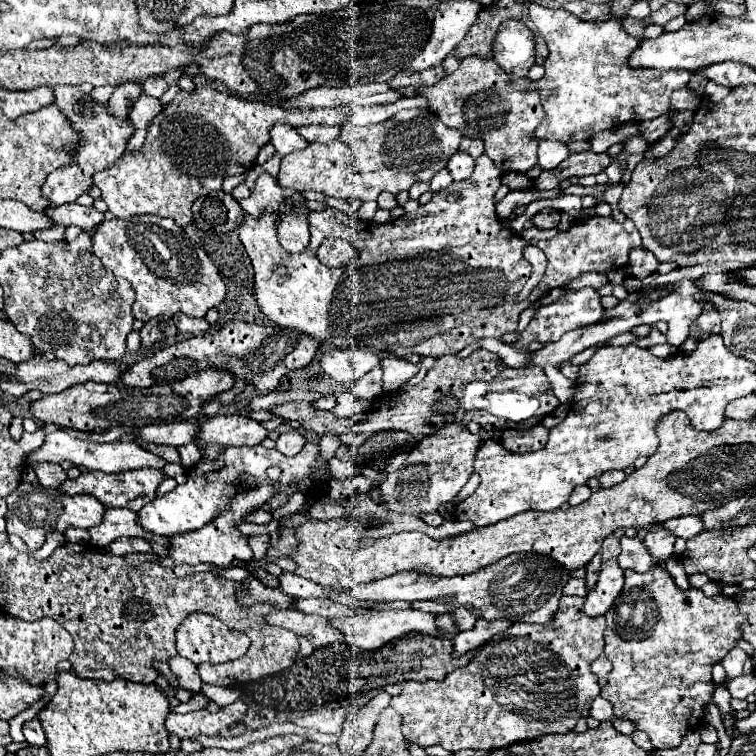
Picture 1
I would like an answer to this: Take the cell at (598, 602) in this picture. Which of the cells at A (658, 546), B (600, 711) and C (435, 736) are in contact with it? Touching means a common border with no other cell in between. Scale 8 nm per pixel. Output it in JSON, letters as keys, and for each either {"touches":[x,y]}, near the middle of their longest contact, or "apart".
{"A":"apart","B":"apart","C":{"touches":[585,612]}}

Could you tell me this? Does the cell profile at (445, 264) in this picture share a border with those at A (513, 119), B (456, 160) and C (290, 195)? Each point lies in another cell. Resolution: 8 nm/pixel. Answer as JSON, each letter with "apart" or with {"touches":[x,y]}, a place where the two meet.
{"A":{"touches":[492,162]},"B":{"touches":[469,175]},"C":{"touches":[276,230]}}

